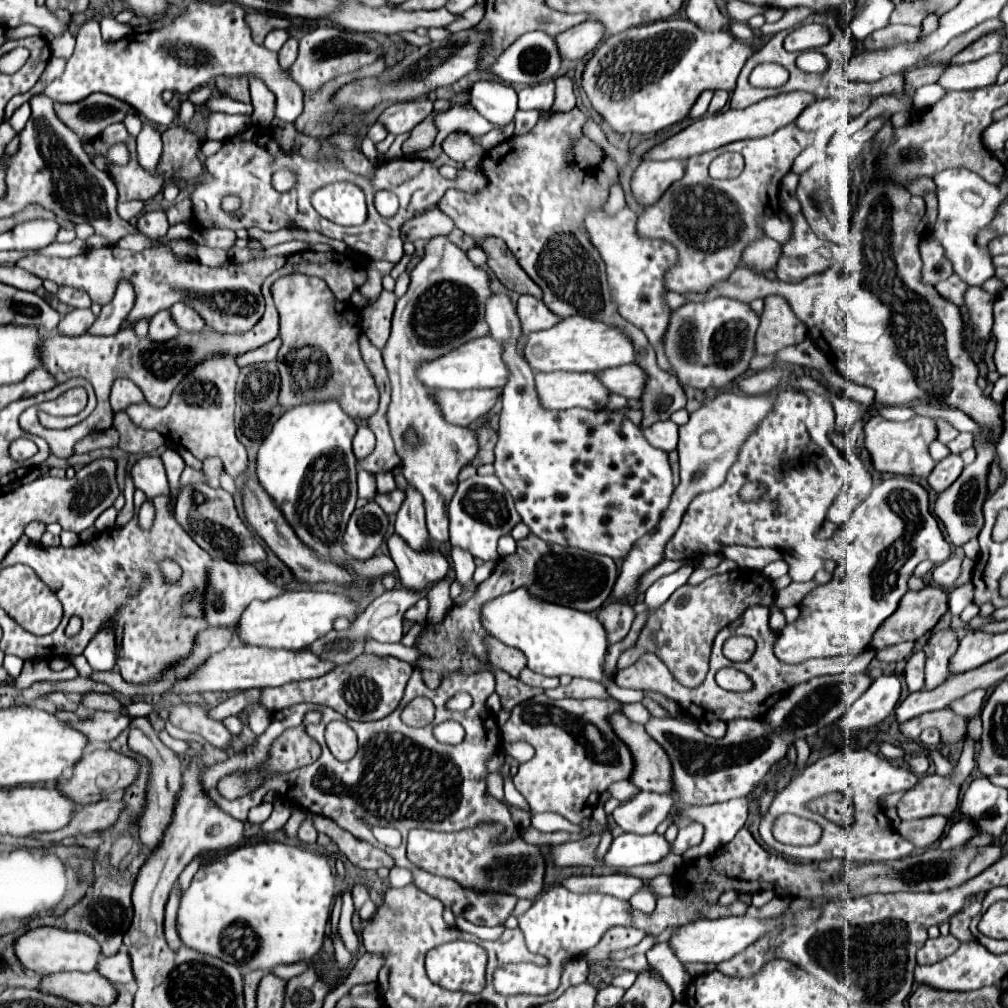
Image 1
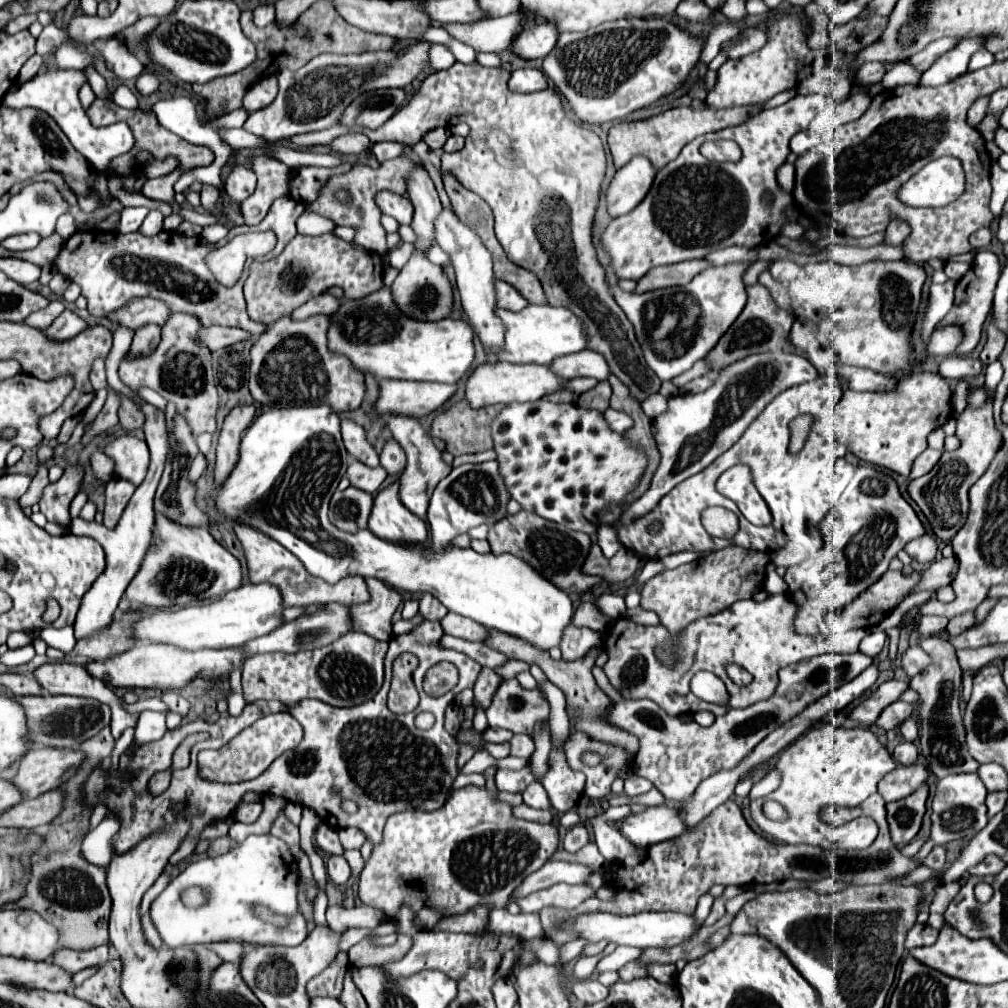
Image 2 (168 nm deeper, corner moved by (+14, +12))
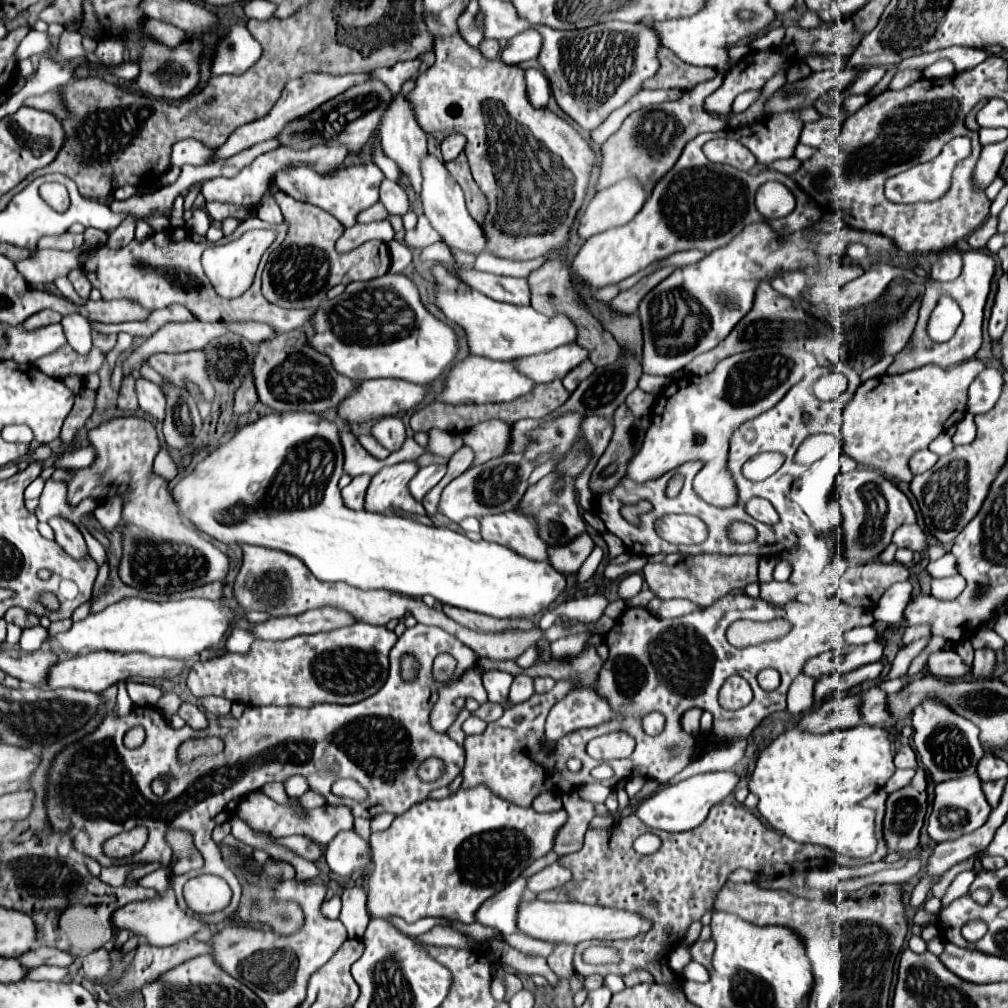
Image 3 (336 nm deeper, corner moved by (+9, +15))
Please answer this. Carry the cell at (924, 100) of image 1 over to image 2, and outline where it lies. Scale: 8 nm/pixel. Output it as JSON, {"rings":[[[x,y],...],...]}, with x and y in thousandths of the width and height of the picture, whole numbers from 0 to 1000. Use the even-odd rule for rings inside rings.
{"rings":[[[965,36],[959,40],[953,40],[951,48],[941,50],[938,56],[934,56],[916,75],[914,75],[914,83],[916,85],[932,85],[938,83],[953,73],[959,71],[959,63],[963,60],[963,56],[971,50],[977,50],[975,46],[975,38]]]}

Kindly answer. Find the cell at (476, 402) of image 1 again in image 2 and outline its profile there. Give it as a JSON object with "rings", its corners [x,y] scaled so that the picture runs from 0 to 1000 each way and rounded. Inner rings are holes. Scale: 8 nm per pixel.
{"rings":[[[380,377],[374,409],[378,411],[404,411],[420,415],[438,405],[451,389],[451,381],[412,379],[412,377]]]}

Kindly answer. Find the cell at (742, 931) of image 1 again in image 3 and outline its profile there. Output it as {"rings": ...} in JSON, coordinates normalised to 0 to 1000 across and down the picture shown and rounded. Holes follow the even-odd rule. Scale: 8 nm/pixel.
{"rings":[[[516,894],[512,920],[516,926],[546,934],[546,936],[575,936],[581,932],[621,932],[629,930],[641,922],[645,922],[645,914],[633,910],[629,906],[601,902],[591,898],[577,898],[577,896],[542,896],[542,894]]]}

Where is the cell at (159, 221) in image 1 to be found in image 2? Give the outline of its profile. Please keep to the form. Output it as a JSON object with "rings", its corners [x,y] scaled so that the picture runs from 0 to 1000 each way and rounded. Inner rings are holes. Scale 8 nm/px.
{"rings":[[[122,206],[120,220],[118,220],[118,230],[126,232],[126,230],[138,228],[138,224],[144,218],[146,212],[148,212],[148,206]]]}

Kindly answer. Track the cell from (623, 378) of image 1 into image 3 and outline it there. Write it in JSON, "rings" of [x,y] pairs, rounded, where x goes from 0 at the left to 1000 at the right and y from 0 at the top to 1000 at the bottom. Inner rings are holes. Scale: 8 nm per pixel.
{"rings":[[[565,340],[565,342],[556,342],[554,346],[542,350],[514,354],[508,358],[508,362],[528,378],[544,380],[550,378],[552,374],[558,376],[565,366],[569,366],[569,362],[575,362],[579,356],[583,356],[581,346],[573,344],[571,340]]]}

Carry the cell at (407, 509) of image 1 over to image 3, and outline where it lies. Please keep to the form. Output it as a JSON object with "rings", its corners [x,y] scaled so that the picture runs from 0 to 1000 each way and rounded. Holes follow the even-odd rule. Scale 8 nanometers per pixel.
{"rings":[[[379,414],[369,422],[369,434],[385,447],[395,447],[403,436],[403,426],[395,414]]]}

